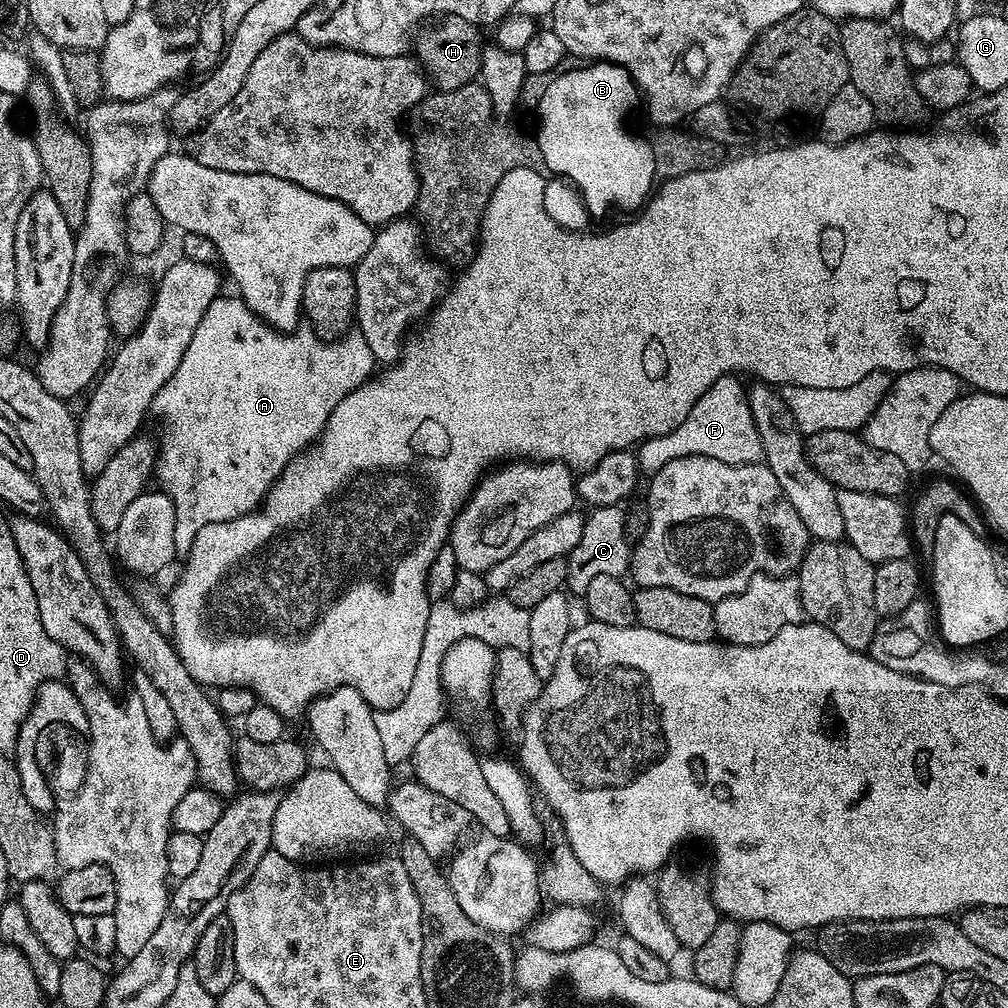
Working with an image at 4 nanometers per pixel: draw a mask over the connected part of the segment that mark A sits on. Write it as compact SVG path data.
M221 295L209 306L206 314L202 314L202 322L198 322L198 330L194 330L194 338L190 338L190 346L186 346L186 354L182 354L182 362L178 362L178 370L174 370L174 374L165 382L162 390L158 390L150 409L151 415L153 417L156 415L160 419L160 428L164 431L158 436L154 476L157 481L160 479L159 491L167 494L174 502L174 546L176 555L180 558L187 557L198 530L202 530L204 526L210 526L214 522L230 522L242 514L259 508L276 479L284 473L284 467L294 456L300 455L308 445L315 444L330 414L334 414L334 408L342 402L342 398L346 398L346 394L350 394L367 380L373 379L378 368L374 354L370 354L370 346L359 330L345 331L339 338L331 341L333 344L323 344L324 340L308 326L297 327L296 331L285 334L264 323L243 299L232 296Z

